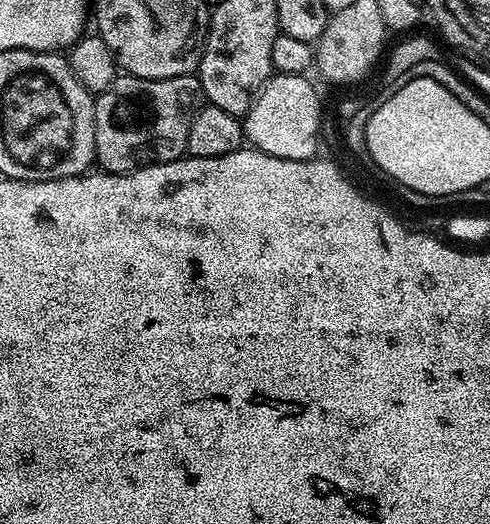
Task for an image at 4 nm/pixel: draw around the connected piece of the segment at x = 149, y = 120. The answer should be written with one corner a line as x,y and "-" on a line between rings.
118,74
117,80
100,92
93,104
96,166
105,173
124,175
151,163
170,163
182,158
191,121
202,106
201,83
196,74
166,79

